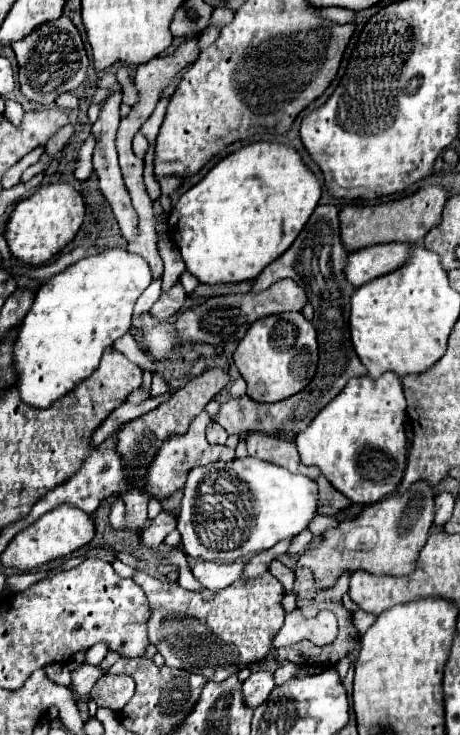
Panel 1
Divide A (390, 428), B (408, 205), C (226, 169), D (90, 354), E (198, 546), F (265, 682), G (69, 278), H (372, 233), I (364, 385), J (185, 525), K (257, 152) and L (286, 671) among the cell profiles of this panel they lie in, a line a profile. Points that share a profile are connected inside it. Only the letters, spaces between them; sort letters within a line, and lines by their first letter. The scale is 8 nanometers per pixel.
A I
B H
C K
D G
E J
F
L

